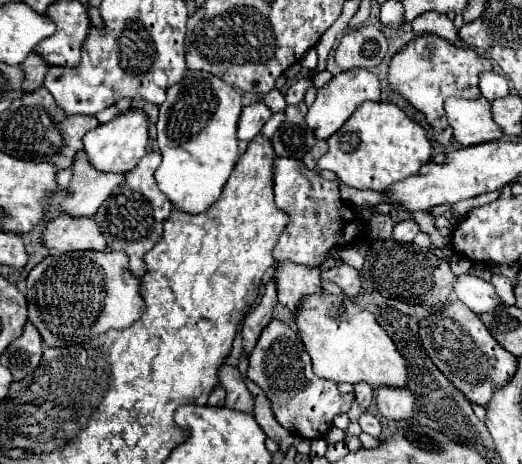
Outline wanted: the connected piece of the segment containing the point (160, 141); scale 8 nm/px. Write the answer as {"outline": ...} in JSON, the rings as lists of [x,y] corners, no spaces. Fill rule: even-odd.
{"outline":[[[187,70],[183,80],[169,88],[167,100],[159,106],[157,146],[163,162],[155,180],[175,208],[199,214],[219,198],[239,158],[237,120],[241,108],[241,94],[211,72]]]}

